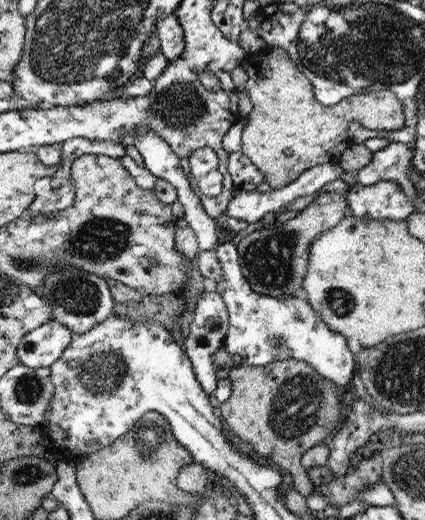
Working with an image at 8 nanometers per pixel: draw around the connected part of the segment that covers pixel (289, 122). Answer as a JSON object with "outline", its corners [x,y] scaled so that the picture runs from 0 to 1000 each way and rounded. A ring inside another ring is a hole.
{"outline":[[[621,90],[574,110],[569,127],[586,144],[576,175],[593,196],[595,208],[579,225],[567,263],[567,292],[624,337],[645,365],[668,362],[715,335],[732,321],[781,312],[793,315],[812,287],[819,287],[819,240],[838,233],[875,254],[889,248],[913,252],[941,248],[953,235],[953,212],[925,175],[871,175],[826,183],[793,202],[753,202],[736,175],[736,160],[694,123],[666,90]]]}

